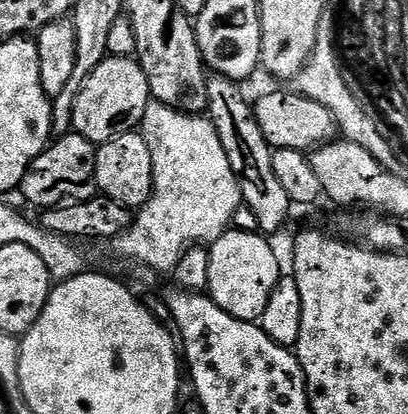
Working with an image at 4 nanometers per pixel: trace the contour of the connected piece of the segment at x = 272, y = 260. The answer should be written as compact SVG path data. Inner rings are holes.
M226 230L208 248L209 253L209 298L223 309L223 313L231 313L239 321L257 323L263 317L263 309L267 309L267 297L275 289L275 285L283 278L281 263L273 252L270 240L256 231Z

